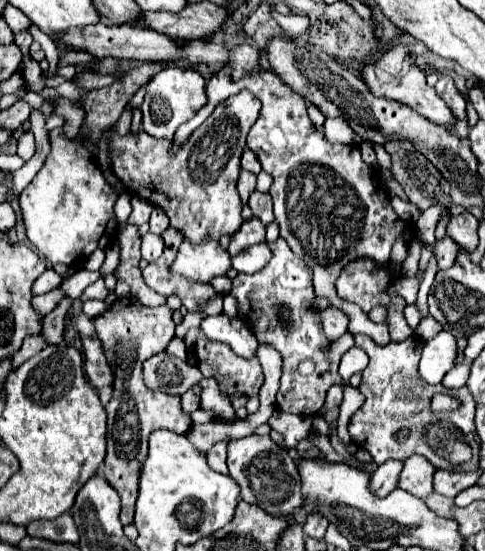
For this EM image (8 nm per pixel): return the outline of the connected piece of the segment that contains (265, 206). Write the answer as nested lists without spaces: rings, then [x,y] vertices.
[[[254,191],[248,199],[248,207],[252,209],[254,217],[258,217],[264,225],[268,225],[274,215],[272,215],[272,199],[268,193],[260,193],[260,191]]]

